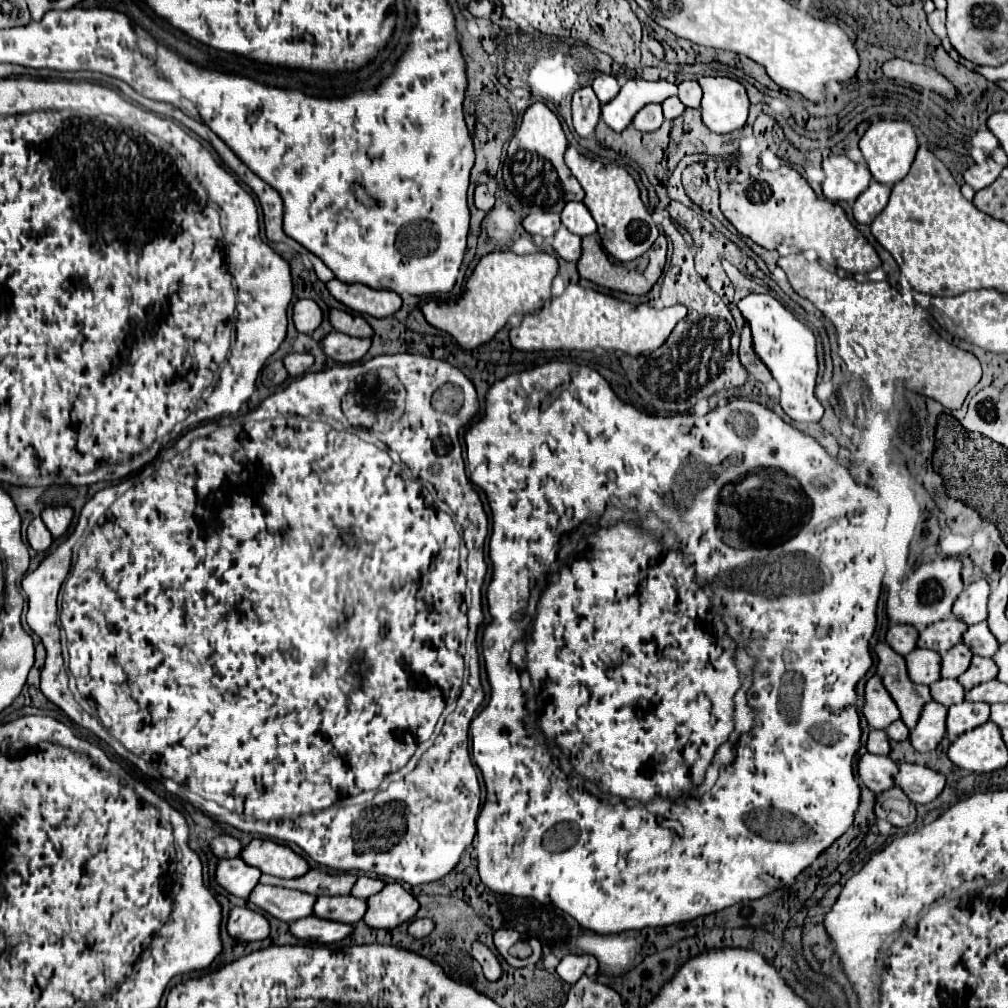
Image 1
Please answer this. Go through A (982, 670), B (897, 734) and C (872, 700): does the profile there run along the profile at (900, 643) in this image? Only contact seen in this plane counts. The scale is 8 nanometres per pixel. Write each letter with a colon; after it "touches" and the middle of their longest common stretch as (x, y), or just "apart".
A: apart
B: apart
C: apart

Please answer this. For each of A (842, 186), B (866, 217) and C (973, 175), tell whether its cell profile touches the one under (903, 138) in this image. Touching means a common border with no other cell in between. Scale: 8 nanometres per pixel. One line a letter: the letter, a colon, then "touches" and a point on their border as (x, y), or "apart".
A: touches (867, 170)
B: touches (881, 183)
C: apart

